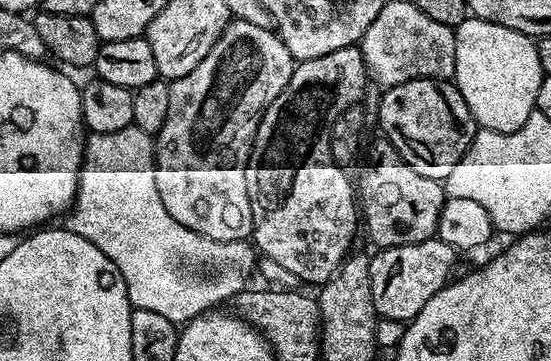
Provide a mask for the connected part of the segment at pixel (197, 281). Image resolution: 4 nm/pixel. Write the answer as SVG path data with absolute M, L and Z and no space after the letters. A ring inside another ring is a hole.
M135 125L118 133L87 136L82 147L76 198L62 222L67 230L78 233L78 237L86 237L95 247L102 249L110 261L114 261L118 273L124 278L128 301L133 308L158 313L158 317L166 317L172 325L183 325L220 305L223 299L231 300L239 295L249 286L248 274L258 260L251 242L214 241L197 231L186 229L186 225L174 221L174 217L166 213L166 205L162 205L162 197L158 197L153 140L149 132ZM199 267L204 267L204 279L195 275Z

